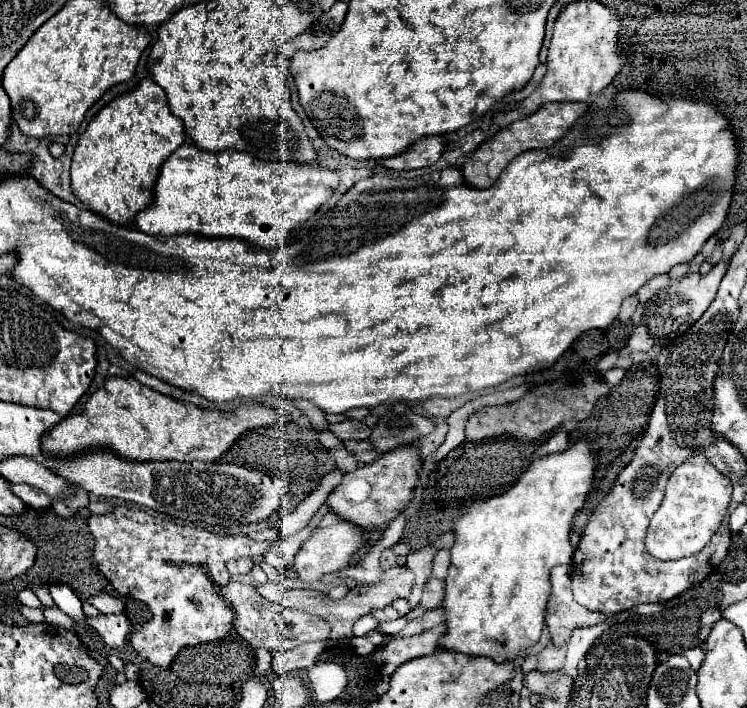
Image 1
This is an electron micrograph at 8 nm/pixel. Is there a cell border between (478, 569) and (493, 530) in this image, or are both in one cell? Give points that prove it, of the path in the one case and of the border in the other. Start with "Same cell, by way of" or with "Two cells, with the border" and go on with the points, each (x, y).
Same cell, by way of (490, 548)

